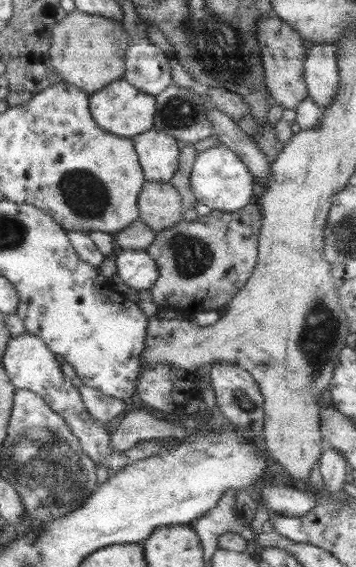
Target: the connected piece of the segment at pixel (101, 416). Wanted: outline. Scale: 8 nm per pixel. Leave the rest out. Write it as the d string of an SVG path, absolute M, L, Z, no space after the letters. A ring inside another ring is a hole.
M83 385L79 387L79 390L87 405L87 410L96 421L103 425L108 425L112 419L124 413L124 401L120 398L108 395L103 390L92 386Z

